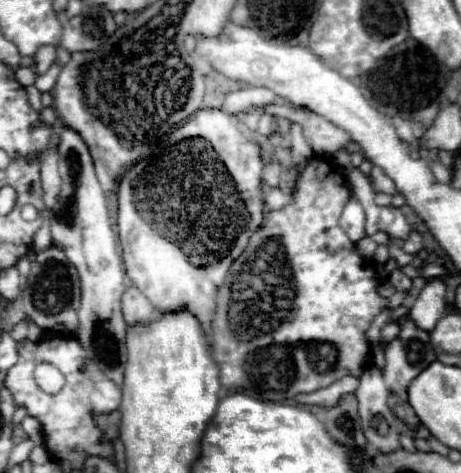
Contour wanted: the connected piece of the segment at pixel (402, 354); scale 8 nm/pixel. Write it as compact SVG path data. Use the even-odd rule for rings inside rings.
M411 318L403 320L401 322L401 334L387 342L387 348L385 348L385 368L383 368L383 376L385 376L385 382L387 382L387 388L391 390L391 398L389 398L389 406L391 410L409 426L409 428L417 428L419 424L419 418L413 414L411 406L407 404L407 386L411 382L411 378L415 378L427 364L431 364L435 360L435 350L431 346L431 340L429 340L429 334L425 330L421 330Z

